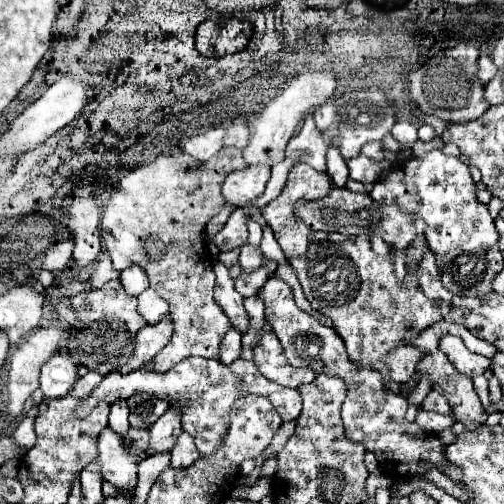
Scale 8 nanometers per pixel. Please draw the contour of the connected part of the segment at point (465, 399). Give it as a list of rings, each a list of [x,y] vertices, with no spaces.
[[[436,351],[436,353],[424,355],[424,357],[418,361],[418,365],[416,365],[414,377],[410,379],[412,385],[410,385],[410,383],[402,383],[402,385],[400,385],[400,393],[406,397],[408,391],[410,391],[414,385],[420,383],[422,375],[428,375],[428,377],[430,377],[430,383],[432,383],[432,389],[438,391],[438,393],[442,393],[442,395],[448,399],[448,403],[450,403],[450,407],[452,407],[452,415],[450,415],[450,417],[452,417],[454,421],[462,423],[462,425],[466,427],[466,431],[474,431],[474,429],[478,429],[482,423],[486,423],[488,413],[486,413],[484,405],[480,403],[480,399],[478,399],[478,395],[476,395],[476,391],[474,391],[472,379],[470,379],[470,377],[462,377],[462,373],[458,373],[458,371],[454,369],[454,365],[446,359],[444,353]]]

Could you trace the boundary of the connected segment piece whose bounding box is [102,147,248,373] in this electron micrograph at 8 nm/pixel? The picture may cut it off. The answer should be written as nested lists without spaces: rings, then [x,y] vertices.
[[[224,147],[210,161],[198,161],[186,153],[161,155],[142,169],[128,173],[112,191],[112,199],[102,215],[102,239],[114,269],[124,271],[130,265],[140,265],[150,279],[150,287],[170,305],[174,321],[170,343],[152,359],[152,371],[156,373],[166,373],[188,357],[218,359],[220,341],[230,331],[226,313],[214,301],[216,279],[202,245],[202,235],[206,223],[224,207],[220,193],[224,179],[244,167],[248,165],[236,147]]]

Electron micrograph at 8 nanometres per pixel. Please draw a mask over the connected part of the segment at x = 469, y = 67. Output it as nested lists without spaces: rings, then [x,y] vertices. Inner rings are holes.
[[[464,43],[446,49],[432,57],[424,67],[410,73],[410,99],[418,103],[420,111],[434,115],[446,123],[468,123],[484,115],[490,107],[484,99],[484,87],[476,77],[478,73],[478,47]]]

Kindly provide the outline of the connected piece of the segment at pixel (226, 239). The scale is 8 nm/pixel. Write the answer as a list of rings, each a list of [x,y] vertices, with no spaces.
[[[236,209],[228,217],[224,227],[214,235],[214,245],[220,251],[232,251],[232,249],[242,247],[248,239],[248,229],[246,229],[248,221],[250,221],[250,217],[242,209]]]

